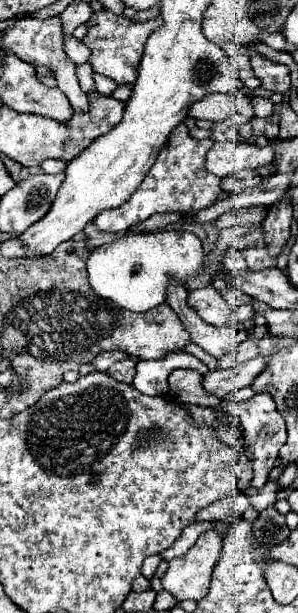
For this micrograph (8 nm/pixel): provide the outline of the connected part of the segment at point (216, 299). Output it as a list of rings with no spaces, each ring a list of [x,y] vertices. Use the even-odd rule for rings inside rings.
[[[206,286],[188,294],[188,306],[212,326],[236,326],[232,320],[232,308],[218,294],[214,286]]]

